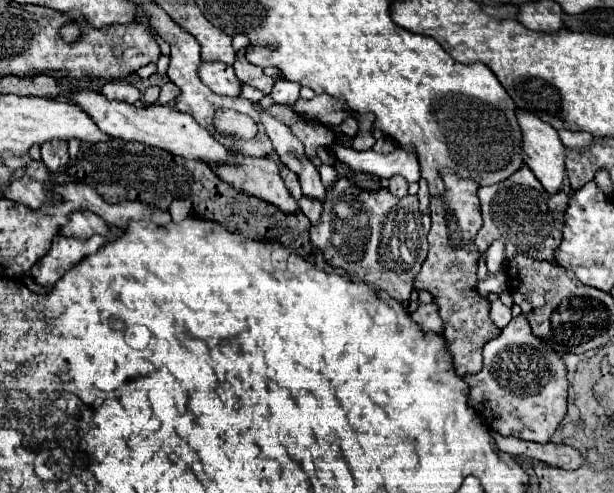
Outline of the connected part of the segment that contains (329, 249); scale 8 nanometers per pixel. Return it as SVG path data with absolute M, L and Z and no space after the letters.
M340 178L324 198L324 212L318 226L312 226L310 240L324 252L328 264L346 270L354 282L386 290L396 302L408 302L412 280L418 274L428 242L430 216L420 212L418 196L396 198L388 190L364 192Z

